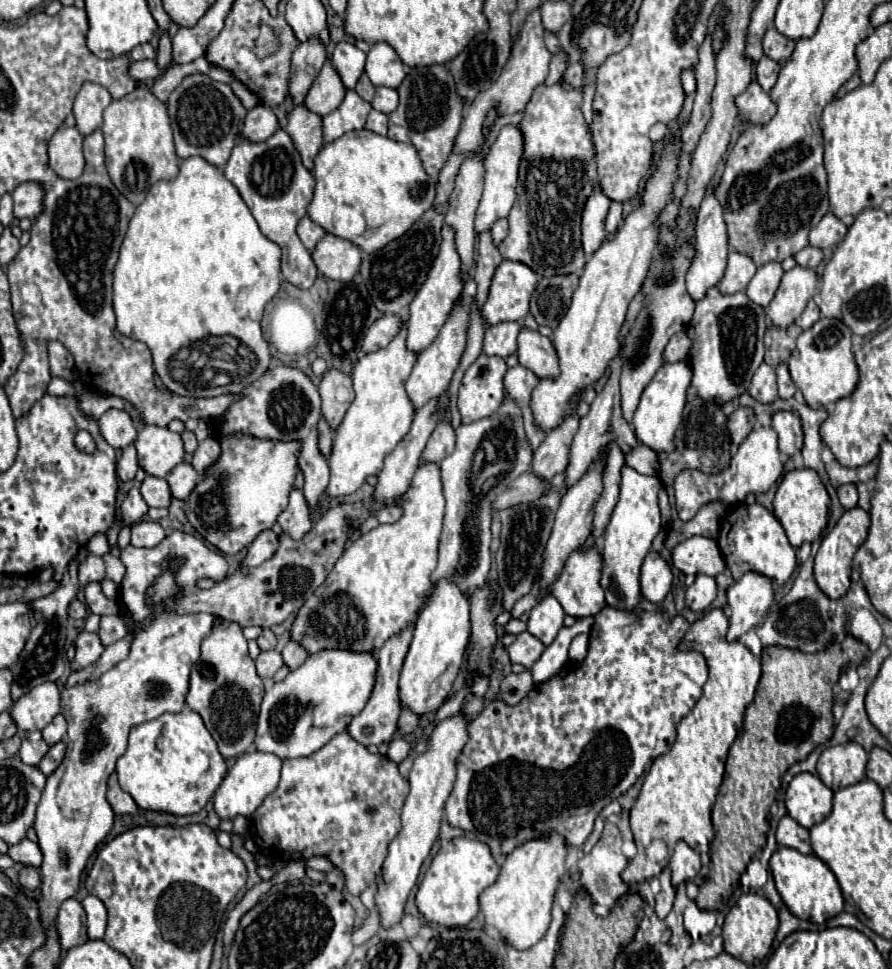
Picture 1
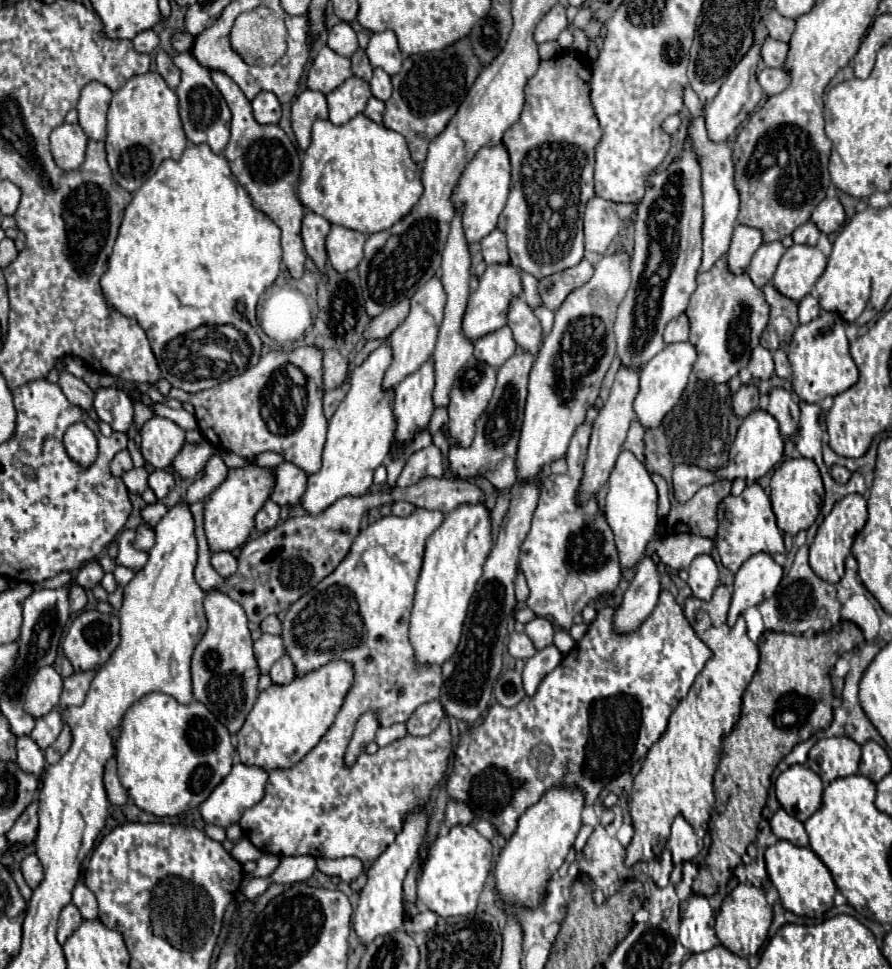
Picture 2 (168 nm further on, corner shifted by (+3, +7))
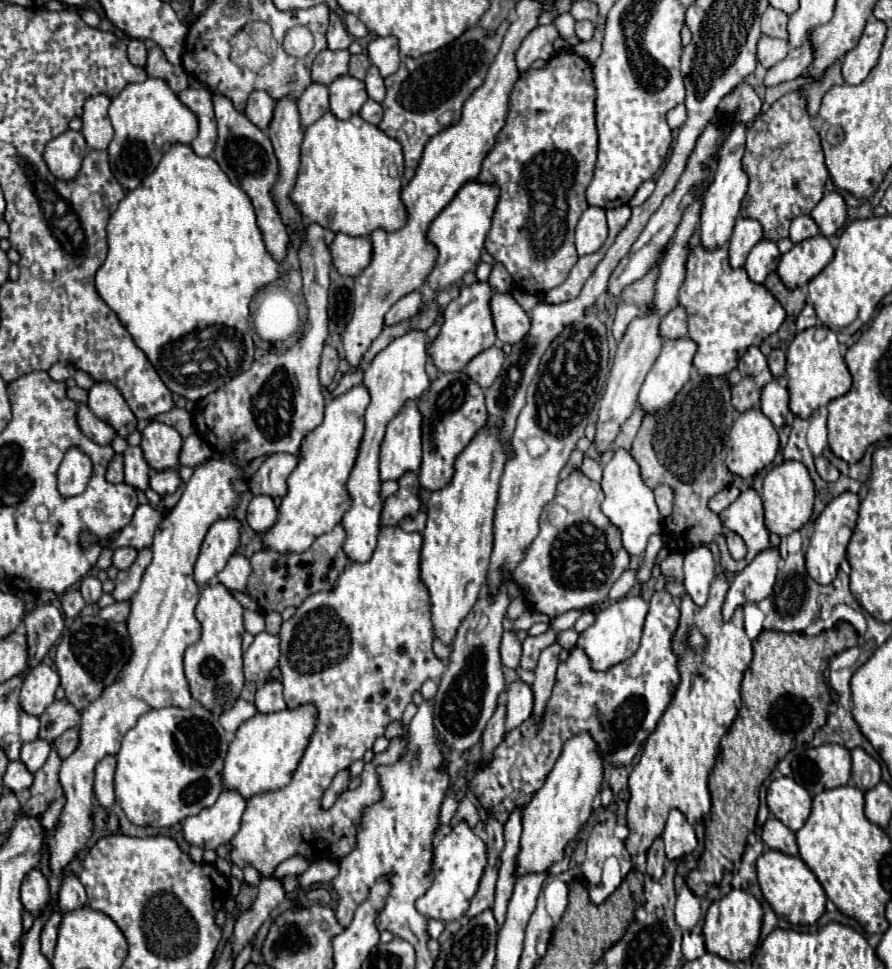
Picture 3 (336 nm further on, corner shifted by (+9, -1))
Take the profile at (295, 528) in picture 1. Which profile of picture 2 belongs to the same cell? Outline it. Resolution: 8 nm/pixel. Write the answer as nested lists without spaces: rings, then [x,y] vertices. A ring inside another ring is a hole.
[[[284,462],[276,468],[276,486],[274,486],[274,492],[272,492],[272,500],[284,508],[284,506],[298,506],[298,502],[302,500],[302,494],[306,492],[306,474],[290,464],[290,462]]]

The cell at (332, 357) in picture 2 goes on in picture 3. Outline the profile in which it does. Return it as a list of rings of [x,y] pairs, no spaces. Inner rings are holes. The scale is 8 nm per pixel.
[[[324,346],[324,352],[322,352],[322,362],[320,362],[320,384],[322,386],[328,386],[336,374],[336,368],[338,368],[338,352],[334,346]]]

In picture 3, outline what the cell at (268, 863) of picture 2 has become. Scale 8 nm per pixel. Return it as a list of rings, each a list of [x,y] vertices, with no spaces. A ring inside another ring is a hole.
[[[292,856],[292,858],[288,858],[286,862],[282,862],[282,864],[276,868],[274,878],[298,876],[298,874],[302,874],[308,866],[310,866],[310,860],[308,860],[308,858],[304,858],[304,856]]]

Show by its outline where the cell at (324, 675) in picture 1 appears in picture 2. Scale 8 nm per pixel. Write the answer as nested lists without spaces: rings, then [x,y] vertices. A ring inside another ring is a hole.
[[[334,660],[304,676],[294,676],[288,684],[272,684],[260,692],[252,712],[238,732],[238,754],[244,764],[256,764],[266,770],[288,768],[300,762],[332,726],[346,694],[354,682],[354,666]]]

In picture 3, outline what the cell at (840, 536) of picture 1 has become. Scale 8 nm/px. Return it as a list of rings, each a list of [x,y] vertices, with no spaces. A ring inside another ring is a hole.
[[[842,492],[840,496],[832,498],[818,520],[814,522],[814,534],[810,538],[810,546],[805,554],[806,570],[816,582],[820,584],[830,584],[836,578],[840,562],[846,558],[846,546],[850,542],[850,536],[856,528],[858,520],[858,508],[860,508],[860,498],[854,492]]]

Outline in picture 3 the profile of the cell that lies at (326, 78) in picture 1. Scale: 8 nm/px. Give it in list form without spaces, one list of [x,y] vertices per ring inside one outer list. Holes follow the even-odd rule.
[[[322,50],[312,64],[312,80],[320,84],[330,84],[334,78],[348,74],[348,50]]]

